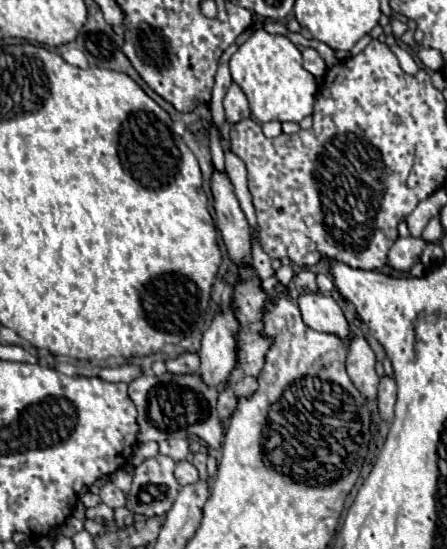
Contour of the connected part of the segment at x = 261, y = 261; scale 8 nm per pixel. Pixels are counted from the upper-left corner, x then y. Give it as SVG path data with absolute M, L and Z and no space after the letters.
M254 248L254 252L252 252L252 268L254 268L254 272L264 280L264 278L270 278L270 276L274 276L274 270L272 270L272 266L270 266L270 258L268 258L268 254L262 250L262 248Z

